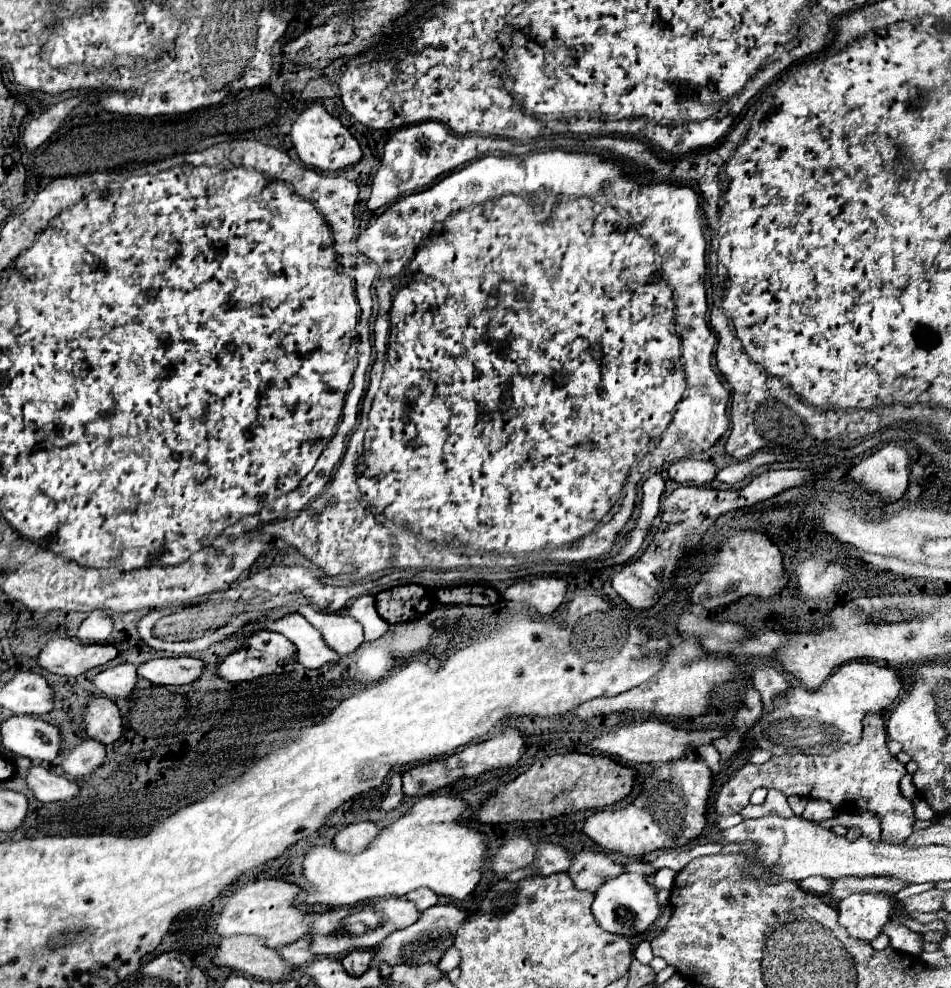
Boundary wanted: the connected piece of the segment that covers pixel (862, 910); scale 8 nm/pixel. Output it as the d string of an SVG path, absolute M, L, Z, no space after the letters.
M851 894L839 902L839 924L851 938L871 942L889 920L893 900L885 894Z

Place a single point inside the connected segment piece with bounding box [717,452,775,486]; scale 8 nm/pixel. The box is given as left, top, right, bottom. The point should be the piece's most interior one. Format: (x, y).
(731, 475)

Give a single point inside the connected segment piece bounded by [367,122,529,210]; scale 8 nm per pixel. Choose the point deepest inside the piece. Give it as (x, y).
(414, 156)

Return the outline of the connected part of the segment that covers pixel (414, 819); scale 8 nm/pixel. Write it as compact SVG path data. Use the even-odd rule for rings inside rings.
M425 796L405 816L383 828L371 848L359 856L341 854L331 844L311 846L303 862L309 892L303 892L299 902L339 908L383 896L405 896L421 886L431 888L439 896L463 900L477 888L489 848L483 832L461 822L467 808L459 796Z

